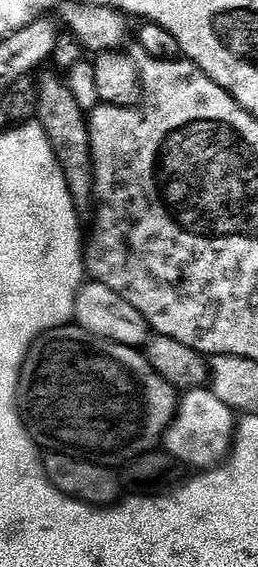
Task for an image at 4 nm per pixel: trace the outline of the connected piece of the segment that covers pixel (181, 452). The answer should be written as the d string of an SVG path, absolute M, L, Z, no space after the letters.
M209 387L191 388L181 393L178 406L174 411L174 419L166 430L164 448L179 465L191 464L194 470L205 470L225 461L232 447L235 431L236 416L231 408L224 406L224 402L220 402L220 398L216 398L216 394L212 394Z

